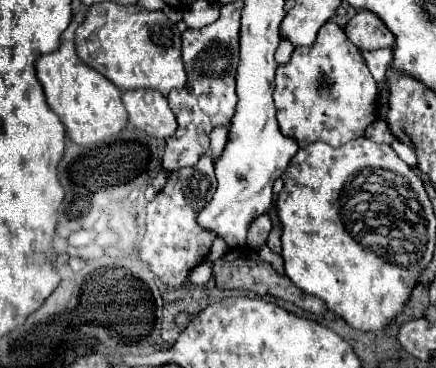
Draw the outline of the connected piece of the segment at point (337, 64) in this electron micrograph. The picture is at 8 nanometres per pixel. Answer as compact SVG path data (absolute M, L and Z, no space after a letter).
M326 21L318 39L310 47L296 47L286 65L276 69L274 105L280 131L296 139L300 147L324 141L342 147L350 139L358 139L376 121L378 85L370 75L362 53L344 35L344 29Z

